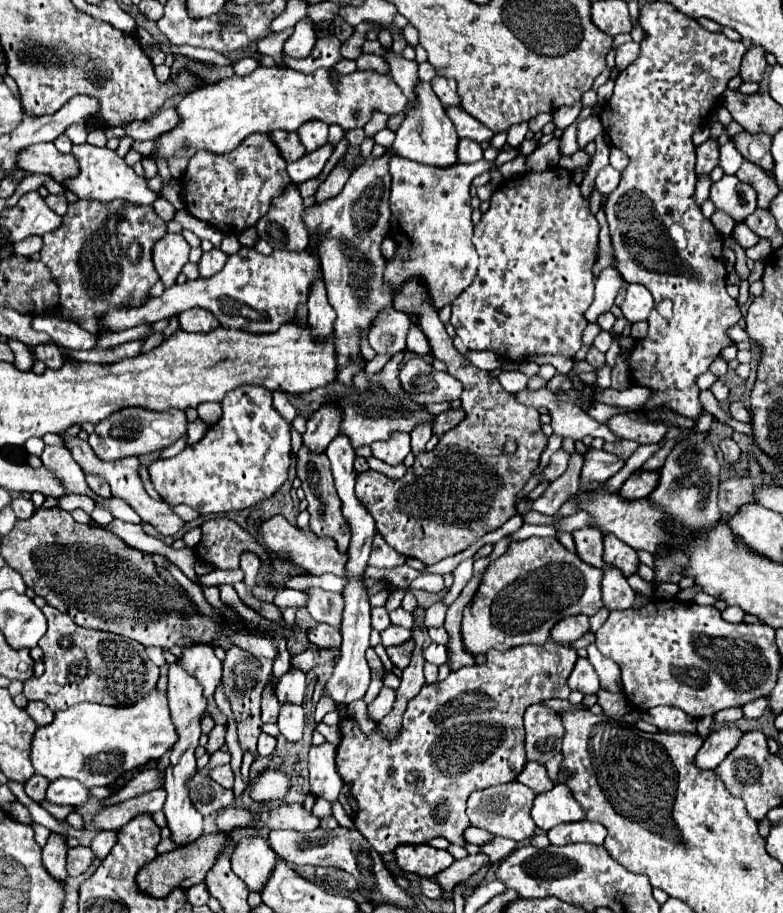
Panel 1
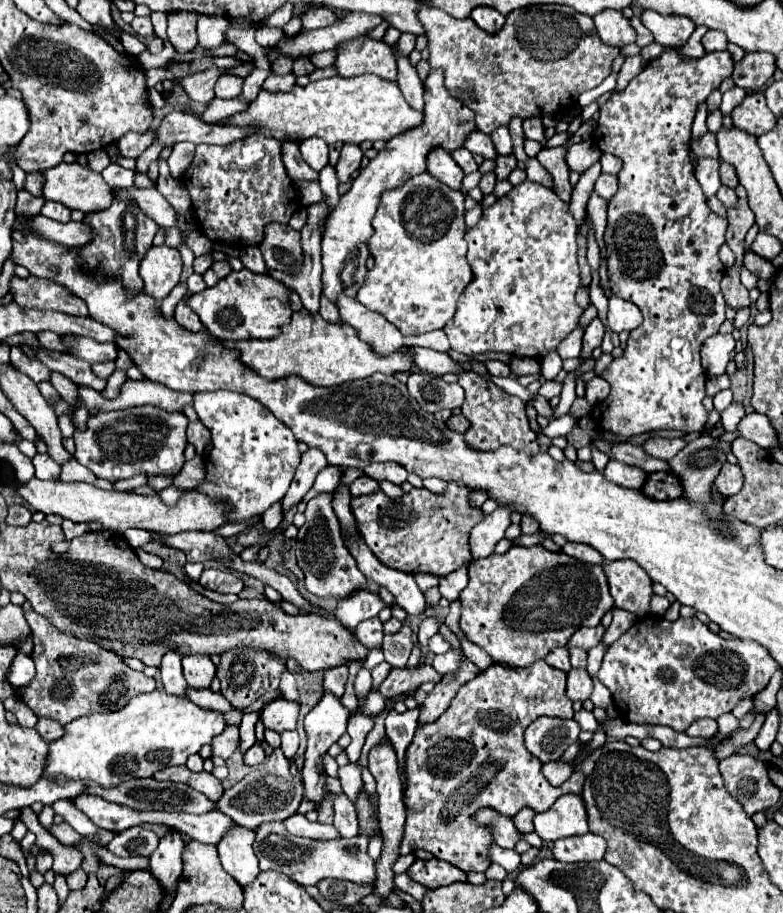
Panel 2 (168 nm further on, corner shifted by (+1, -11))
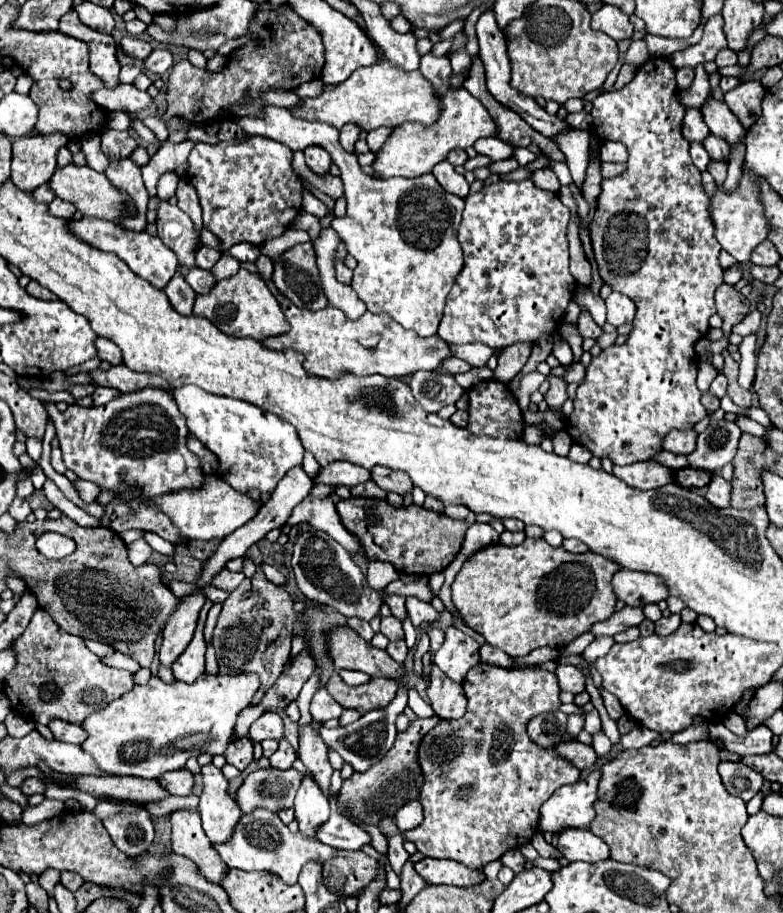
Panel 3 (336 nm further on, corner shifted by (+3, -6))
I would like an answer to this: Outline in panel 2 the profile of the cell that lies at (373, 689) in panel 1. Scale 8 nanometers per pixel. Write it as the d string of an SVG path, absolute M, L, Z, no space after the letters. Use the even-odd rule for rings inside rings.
M368 618L364 622L360 622L356 626L356 638L368 648L378 648L382 646L382 638L384 638L384 632L382 632L382 622L378 618Z

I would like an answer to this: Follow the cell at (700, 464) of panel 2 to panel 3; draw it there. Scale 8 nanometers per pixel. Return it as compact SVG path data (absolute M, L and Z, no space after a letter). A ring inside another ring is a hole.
M710 421L708 429L698 435L696 449L688 455L690 467L720 471L734 459L740 435L742 431L732 421Z

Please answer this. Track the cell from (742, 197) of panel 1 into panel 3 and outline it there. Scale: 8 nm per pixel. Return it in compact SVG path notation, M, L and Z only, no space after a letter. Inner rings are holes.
M710 161L708 173L714 177L714 181L718 185L722 185L726 181L726 163L718 163L718 161Z

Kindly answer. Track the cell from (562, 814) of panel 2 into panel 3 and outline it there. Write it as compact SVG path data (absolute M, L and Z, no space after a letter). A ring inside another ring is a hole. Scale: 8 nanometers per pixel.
M592 771L574 785L560 787L540 809L538 831L560 833L566 827L588 827L594 819L594 801L598 799L596 787L600 771Z

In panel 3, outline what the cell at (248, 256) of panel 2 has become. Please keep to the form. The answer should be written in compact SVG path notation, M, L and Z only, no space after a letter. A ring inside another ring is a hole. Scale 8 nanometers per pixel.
M260 255L255 261L256 267L258 267L258 273L262 275L264 281L270 281L272 279L272 261L266 257L266 255Z

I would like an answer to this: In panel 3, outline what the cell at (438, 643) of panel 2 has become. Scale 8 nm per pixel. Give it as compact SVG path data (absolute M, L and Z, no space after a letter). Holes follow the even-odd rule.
M430 627L428 631L428 637L430 637L430 651L438 651L438 647L444 643L444 631L442 629L436 629L436 627Z

